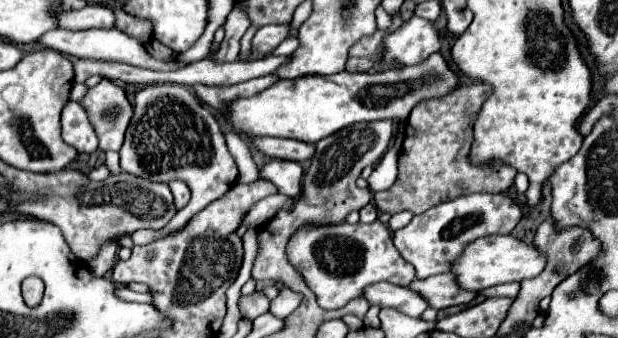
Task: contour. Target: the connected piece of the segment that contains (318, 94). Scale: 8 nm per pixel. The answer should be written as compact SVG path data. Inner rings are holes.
M434 52L420 64L392 68L378 74L338 72L332 76L332 80L324 76L302 76L292 80L280 80L252 98L236 100L236 104L230 104L226 118L230 120L234 130L242 134L294 138L316 144L318 140L356 122L376 122L376 120L406 122L412 108L418 102L442 98L452 90L456 90L458 84L460 84L458 74L448 66L448 62L440 52Z

